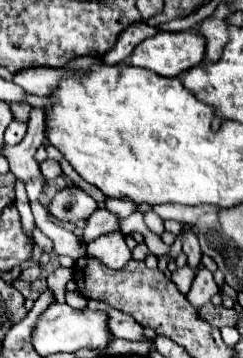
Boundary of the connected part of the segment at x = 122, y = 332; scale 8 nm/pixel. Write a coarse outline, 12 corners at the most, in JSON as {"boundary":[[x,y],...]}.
{"boundary":[[89,300],[93,310],[107,310],[111,334],[131,342],[147,342],[143,326],[103,302]]}

